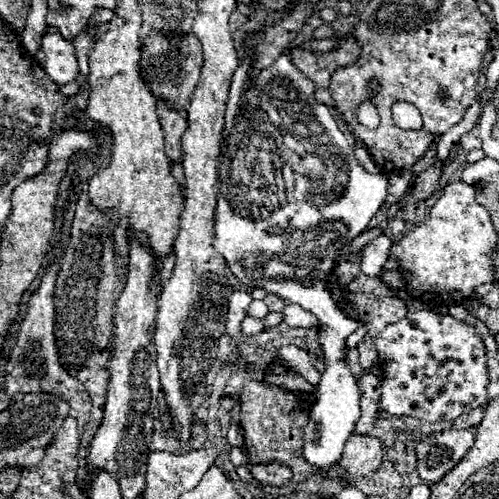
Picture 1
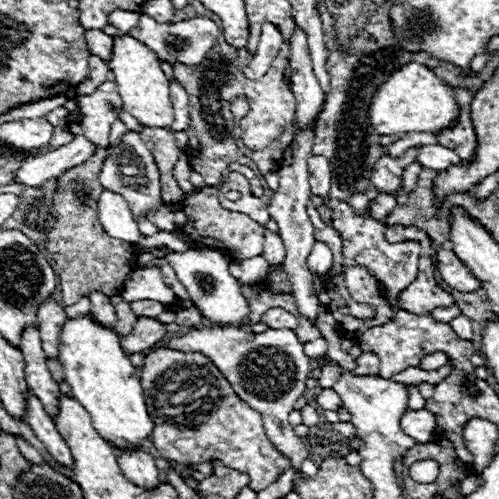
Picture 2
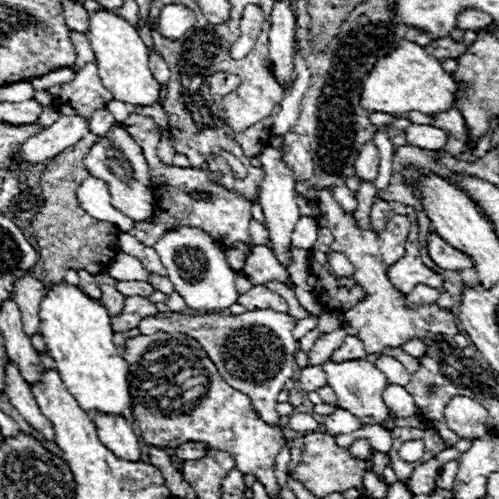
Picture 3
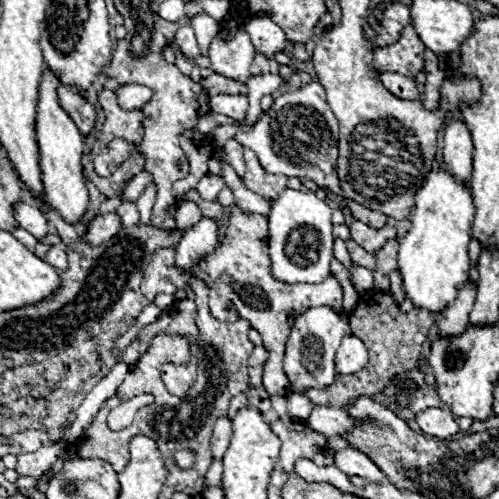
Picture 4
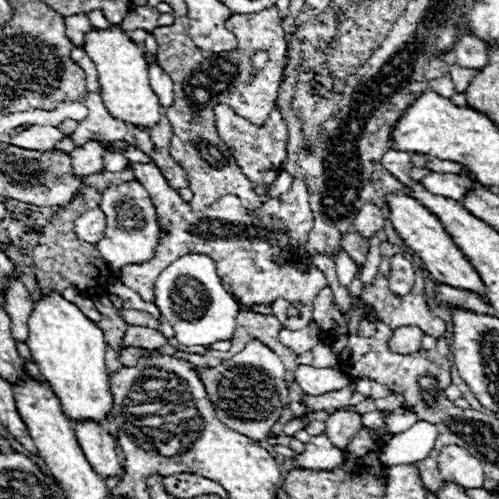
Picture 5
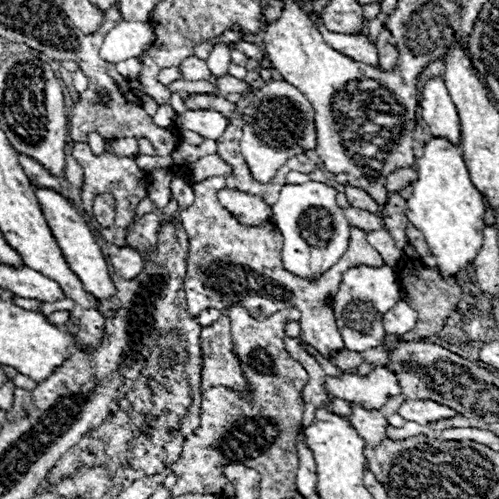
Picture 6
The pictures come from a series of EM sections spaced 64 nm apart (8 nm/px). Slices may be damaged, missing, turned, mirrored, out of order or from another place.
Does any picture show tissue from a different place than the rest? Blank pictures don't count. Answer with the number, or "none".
1

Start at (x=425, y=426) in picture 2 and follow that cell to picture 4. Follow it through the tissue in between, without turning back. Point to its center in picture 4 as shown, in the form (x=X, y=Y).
(x=206, y=27)

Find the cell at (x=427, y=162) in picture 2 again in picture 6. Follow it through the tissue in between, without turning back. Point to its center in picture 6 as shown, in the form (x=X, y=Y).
(x=25, y=282)

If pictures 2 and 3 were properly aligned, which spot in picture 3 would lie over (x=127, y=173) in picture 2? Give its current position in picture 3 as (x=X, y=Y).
(x=110, y=155)

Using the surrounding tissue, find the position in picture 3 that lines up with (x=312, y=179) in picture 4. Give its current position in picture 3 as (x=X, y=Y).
(x=219, y=323)

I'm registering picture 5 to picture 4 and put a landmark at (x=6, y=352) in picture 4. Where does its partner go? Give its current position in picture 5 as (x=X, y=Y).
(x=390, y=57)

